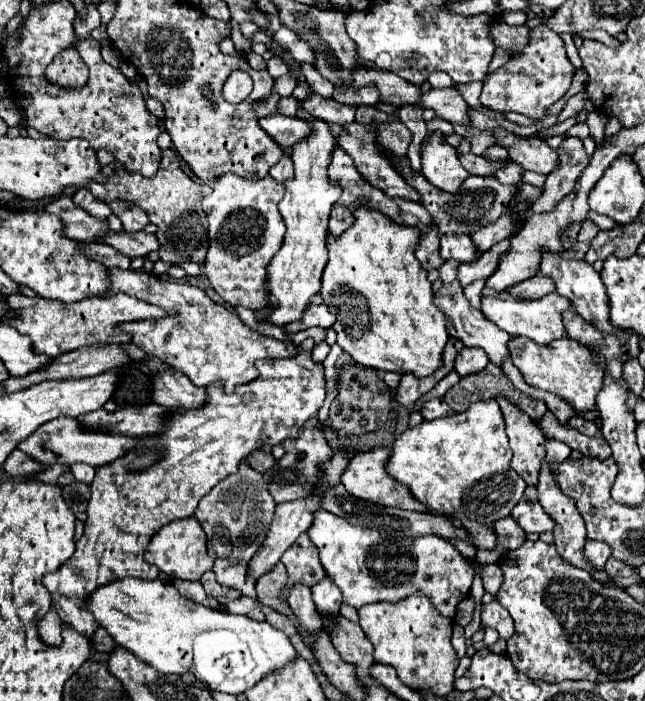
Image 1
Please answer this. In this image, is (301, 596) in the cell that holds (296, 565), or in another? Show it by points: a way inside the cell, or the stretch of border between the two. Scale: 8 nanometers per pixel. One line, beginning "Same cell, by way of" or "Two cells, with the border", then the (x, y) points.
Two cells, with the border (286, 601), (289, 589), (294, 584), (301, 582), (309, 585), (311, 588)

